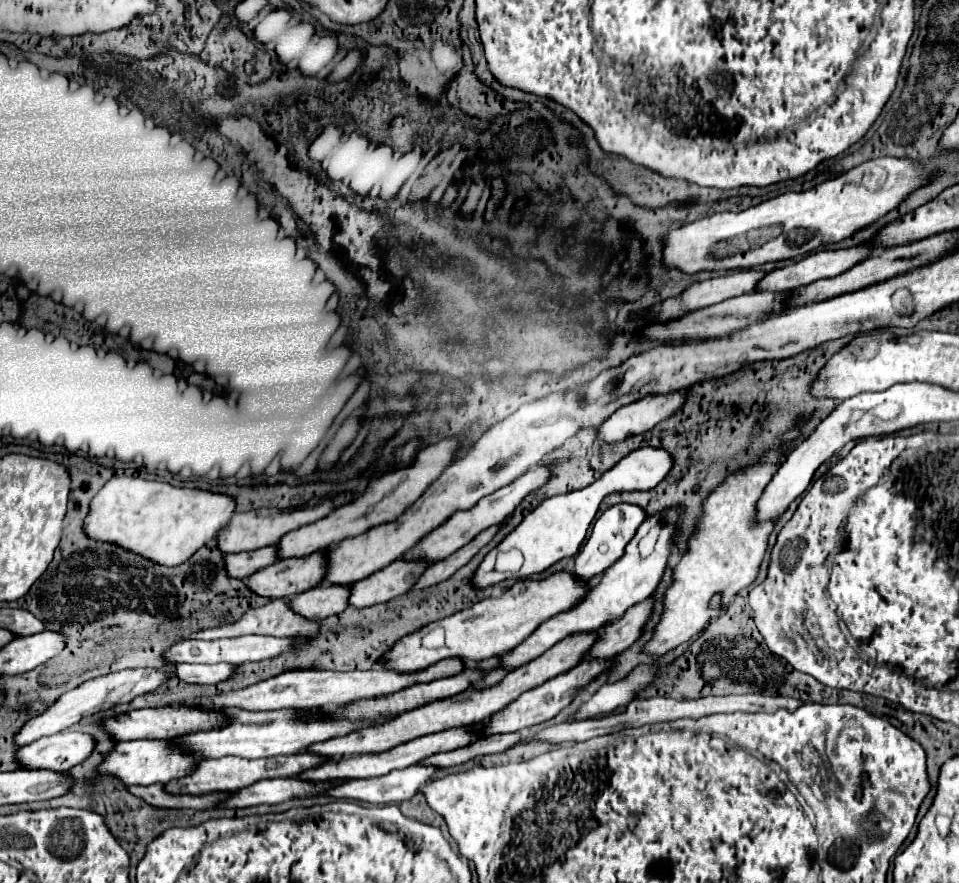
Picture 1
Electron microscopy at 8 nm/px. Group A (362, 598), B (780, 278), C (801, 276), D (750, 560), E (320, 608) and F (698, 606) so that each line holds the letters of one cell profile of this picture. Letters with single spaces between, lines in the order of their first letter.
A
B C
D F
E

